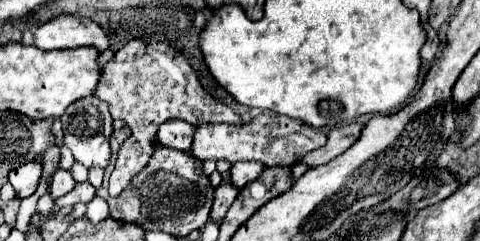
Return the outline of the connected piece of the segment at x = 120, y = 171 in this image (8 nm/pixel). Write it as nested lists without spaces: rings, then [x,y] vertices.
[[[131,40],[127,42],[123,48],[119,48],[115,52],[115,56],[101,68],[101,78],[99,78],[99,84],[97,84],[97,98],[99,100],[105,100],[111,108],[111,116],[113,118],[121,118],[127,122],[127,126],[131,128],[131,136],[123,142],[121,150],[119,150],[119,158],[117,158],[117,168],[113,170],[111,178],[109,178],[109,194],[111,196],[119,196],[133,180],[135,174],[139,174],[151,154],[155,152],[157,148],[157,128],[165,122],[165,120],[173,120],[173,118],[179,118],[179,120],[187,120],[189,124],[237,124],[241,126],[243,120],[229,108],[225,106],[223,102],[211,98],[203,86],[199,84],[199,78],[195,74],[195,70],[191,68],[189,60],[179,52],[175,50],[171,44],[165,42],[143,42],[143,40]]]

